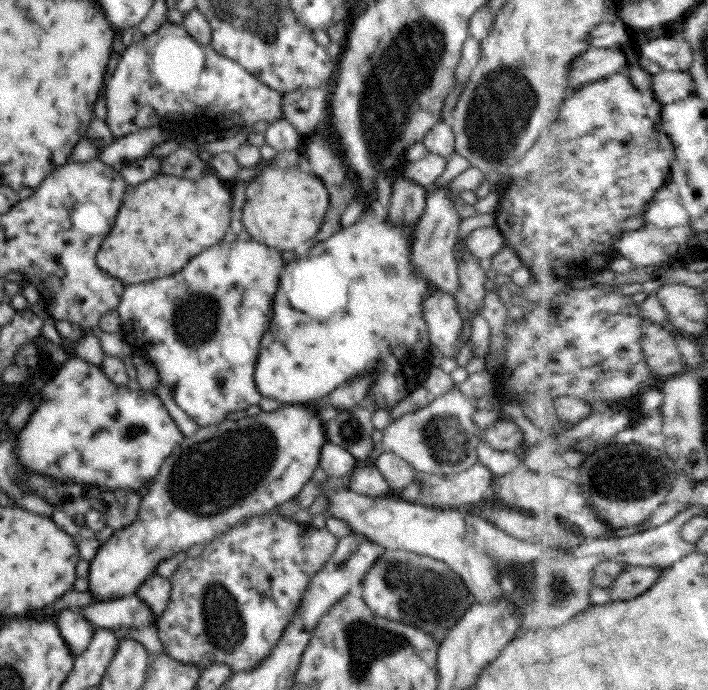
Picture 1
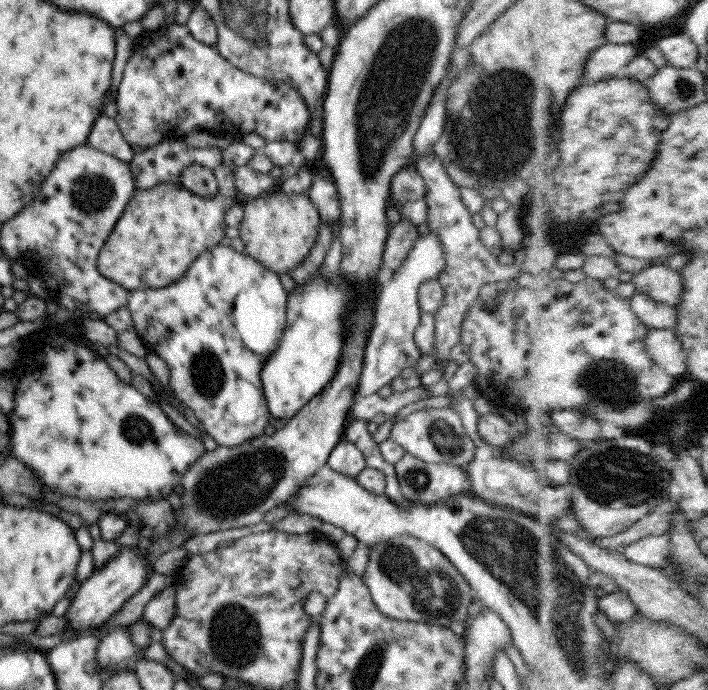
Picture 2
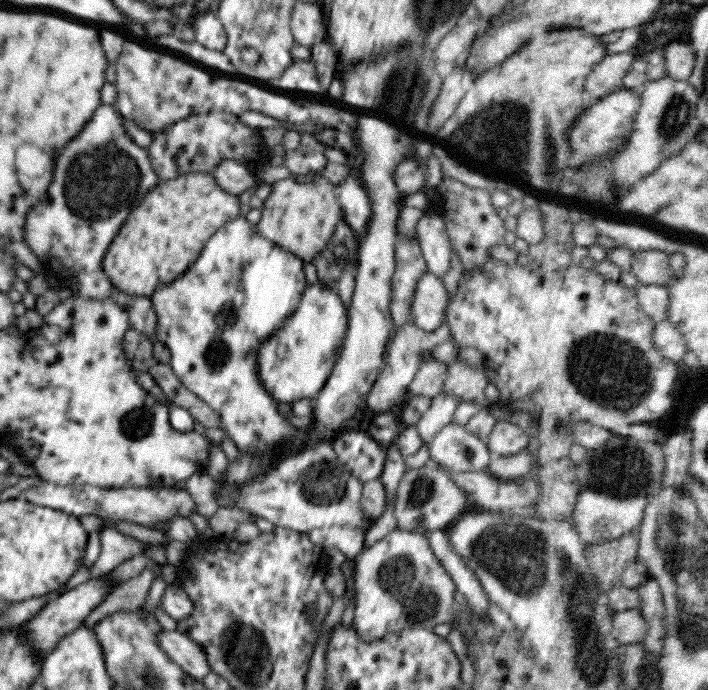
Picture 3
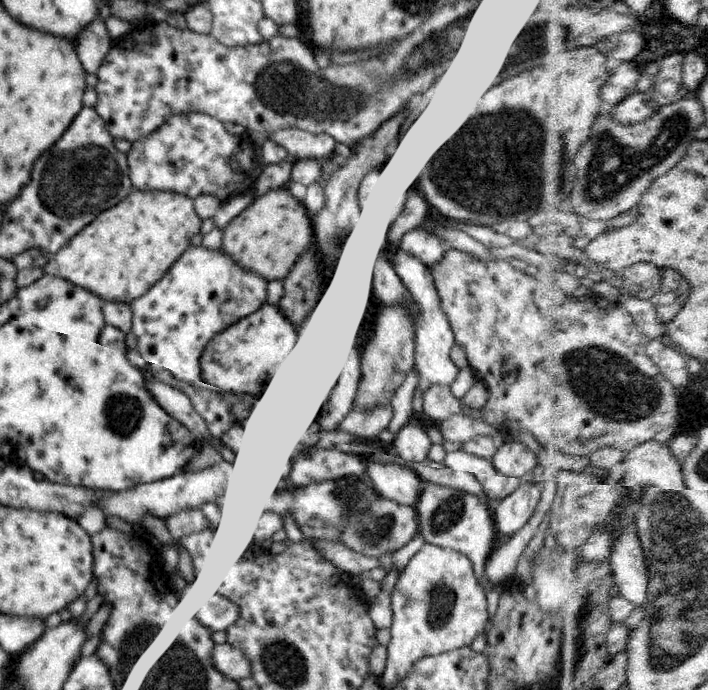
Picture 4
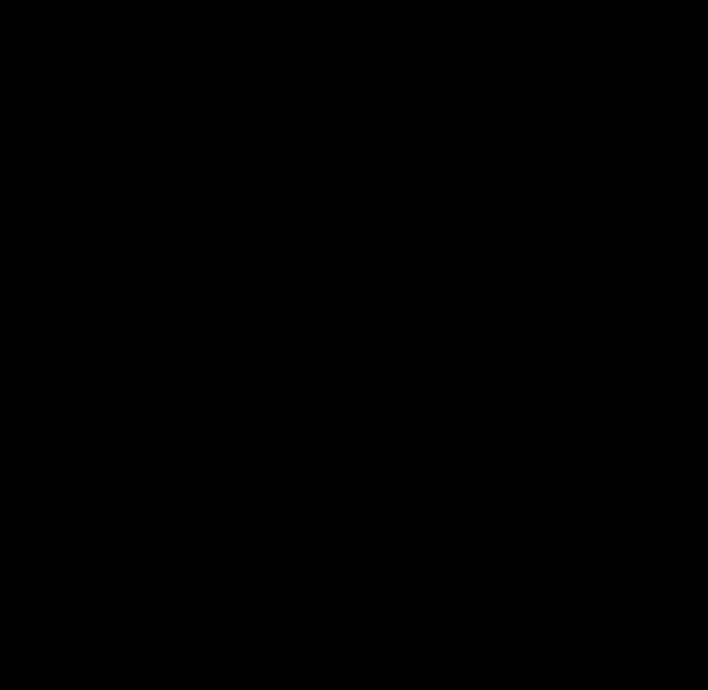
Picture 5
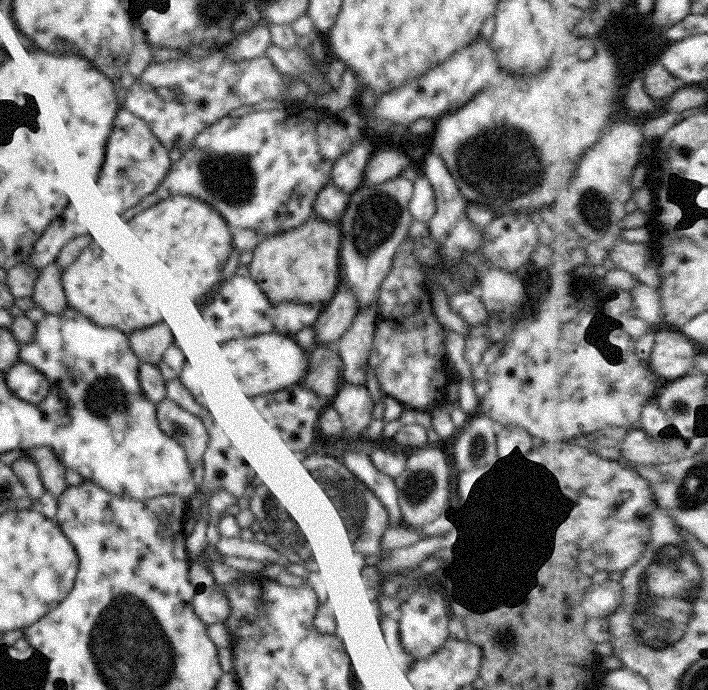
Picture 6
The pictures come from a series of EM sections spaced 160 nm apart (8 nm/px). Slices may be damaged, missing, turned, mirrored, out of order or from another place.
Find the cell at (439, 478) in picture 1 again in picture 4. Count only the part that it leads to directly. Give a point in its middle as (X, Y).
(448, 518)

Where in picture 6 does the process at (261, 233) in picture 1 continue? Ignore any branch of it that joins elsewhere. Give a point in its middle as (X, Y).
(299, 267)

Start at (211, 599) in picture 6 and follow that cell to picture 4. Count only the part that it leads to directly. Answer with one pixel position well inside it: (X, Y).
(215, 610)

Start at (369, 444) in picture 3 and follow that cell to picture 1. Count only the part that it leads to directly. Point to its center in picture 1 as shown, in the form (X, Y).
(338, 463)

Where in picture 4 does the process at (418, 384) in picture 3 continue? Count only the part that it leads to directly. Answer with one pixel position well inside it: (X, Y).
(440, 404)

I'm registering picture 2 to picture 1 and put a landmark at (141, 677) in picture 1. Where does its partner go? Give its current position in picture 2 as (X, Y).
(135, 683)

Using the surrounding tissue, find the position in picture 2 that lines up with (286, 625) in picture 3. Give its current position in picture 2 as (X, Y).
(292, 612)

